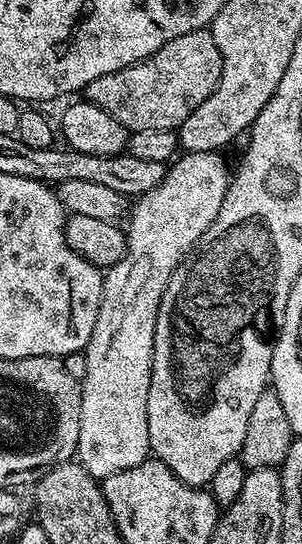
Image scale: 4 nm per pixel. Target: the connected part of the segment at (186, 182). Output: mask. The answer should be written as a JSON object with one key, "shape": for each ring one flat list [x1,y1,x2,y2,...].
{"shape":[[218,151,207,153,180,154,167,167,167,176,149,193,138,196,129,211,131,224,126,224,127,251,117,265,103,271,101,305,97,309,97,325,85,348,87,372,83,378,81,393,81,429,79,430,79,449,77,461,94,479,102,481,113,473,121,473,141,465,151,455,149,445,149,381,151,380,151,362,153,345,157,329,157,313,161,297,169,285,169,277,177,265,197,245,197,241,213,225,217,213,221,213,221,201,229,182,227,163]]}

